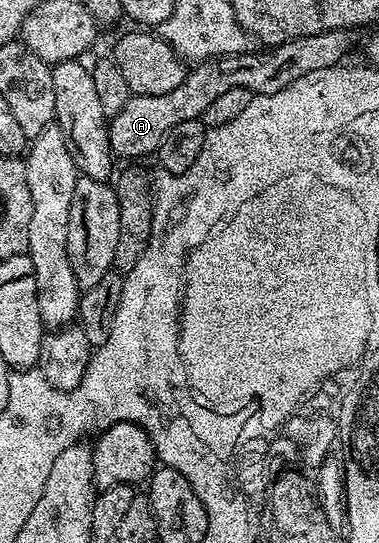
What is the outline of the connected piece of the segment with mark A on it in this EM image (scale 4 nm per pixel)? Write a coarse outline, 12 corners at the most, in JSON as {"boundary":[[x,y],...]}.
{"boundary":[[352,30],[199,63],[110,119],[117,159],[155,155],[230,88],[269,94],[339,66]]}

